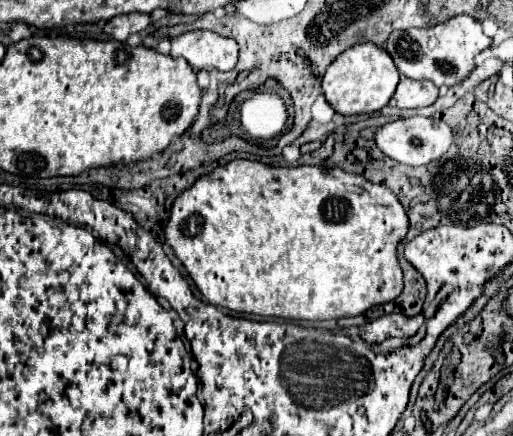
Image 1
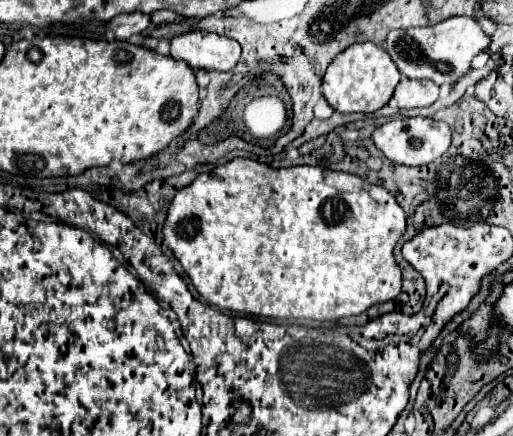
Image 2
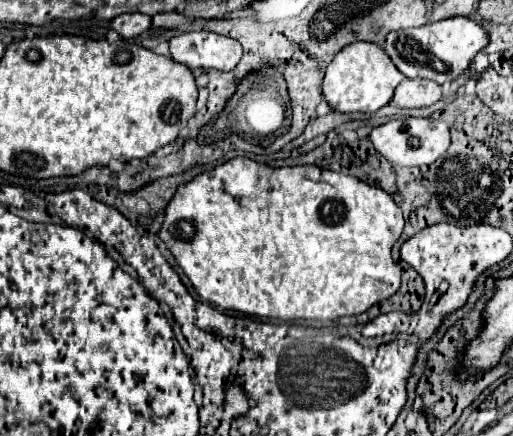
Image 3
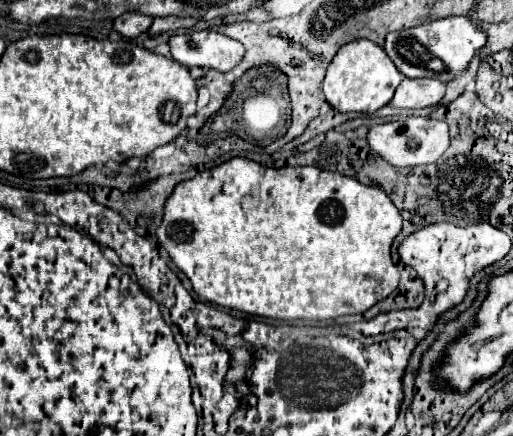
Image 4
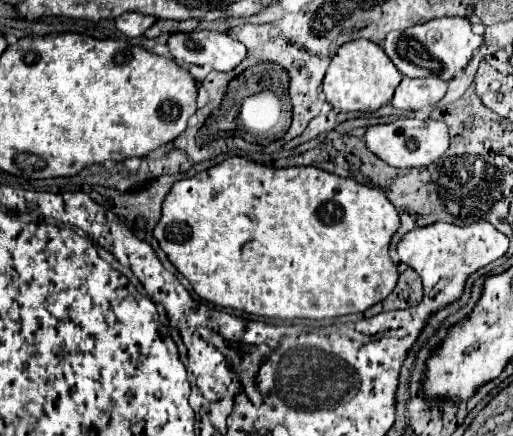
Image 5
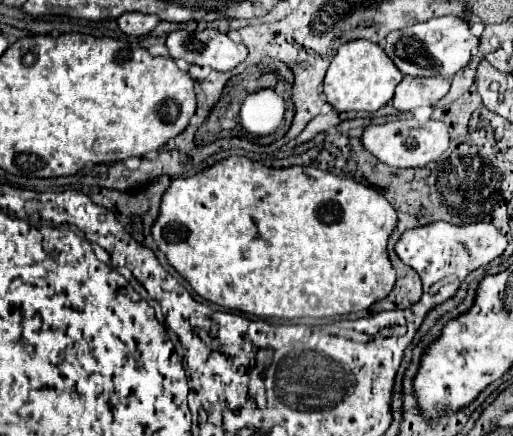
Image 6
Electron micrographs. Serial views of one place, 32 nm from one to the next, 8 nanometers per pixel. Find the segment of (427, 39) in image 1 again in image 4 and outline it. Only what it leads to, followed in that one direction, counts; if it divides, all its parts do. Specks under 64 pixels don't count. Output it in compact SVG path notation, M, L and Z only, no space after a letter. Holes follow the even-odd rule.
M450 16L434 22L426 22L416 28L390 32L386 36L384 50L394 66L408 78L436 78L450 82L458 72L466 70L474 54L486 44L486 34L466 16Z

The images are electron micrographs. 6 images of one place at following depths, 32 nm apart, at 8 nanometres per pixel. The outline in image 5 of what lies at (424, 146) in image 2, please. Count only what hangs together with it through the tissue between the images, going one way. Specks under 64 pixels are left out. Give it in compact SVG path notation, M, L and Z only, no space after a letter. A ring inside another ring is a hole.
M400 118L390 124L370 126L366 130L366 146L382 158L386 164L396 168L416 168L436 162L448 150L448 126L440 120L420 120L420 118Z

